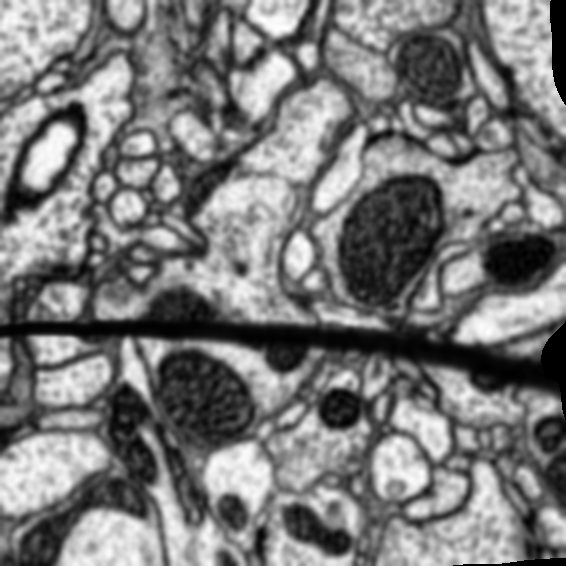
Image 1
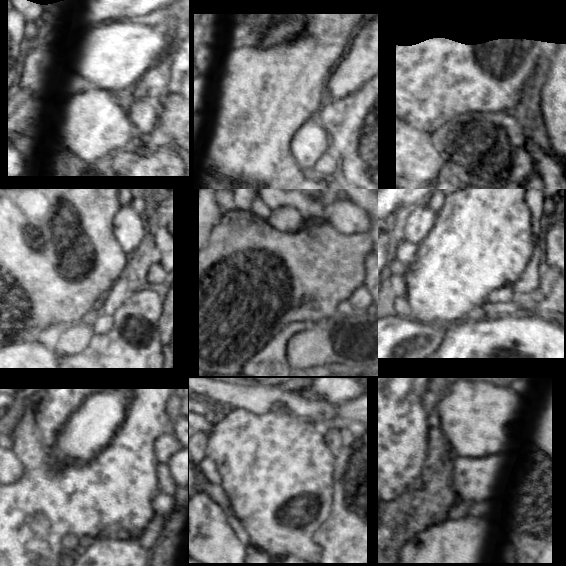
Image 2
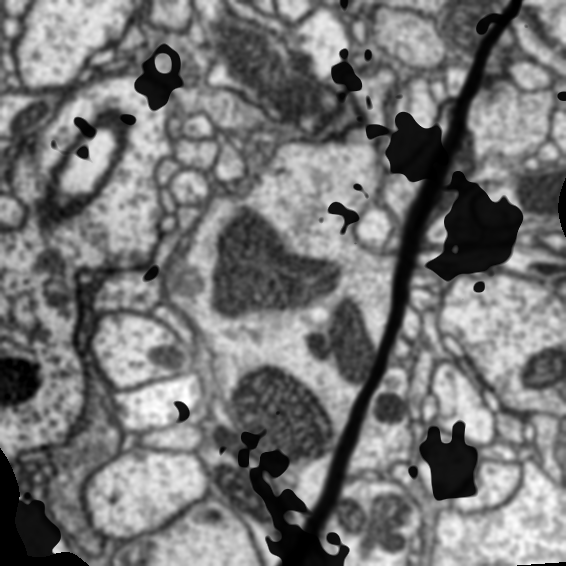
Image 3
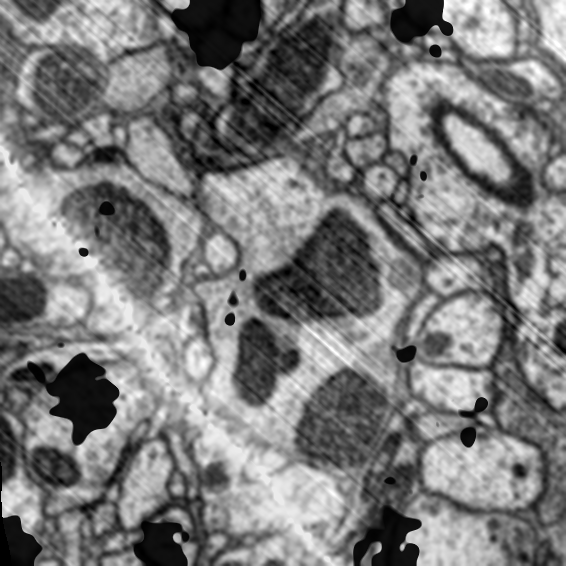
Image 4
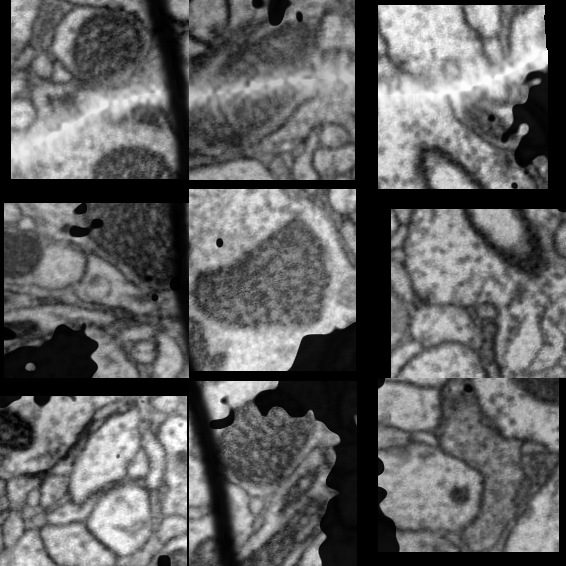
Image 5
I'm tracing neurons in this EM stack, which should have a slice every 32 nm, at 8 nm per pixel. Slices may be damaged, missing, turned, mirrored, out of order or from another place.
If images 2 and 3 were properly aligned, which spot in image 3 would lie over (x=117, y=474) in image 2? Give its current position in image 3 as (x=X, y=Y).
(x=120, y=203)

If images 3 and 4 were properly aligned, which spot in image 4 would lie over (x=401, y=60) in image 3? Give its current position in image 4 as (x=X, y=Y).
(x=148, y=99)

